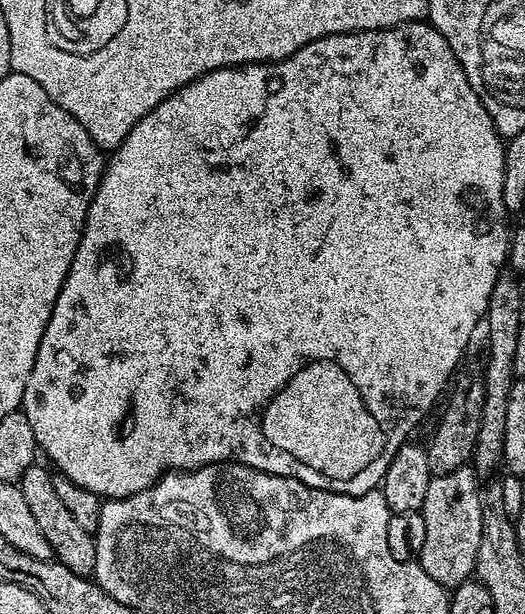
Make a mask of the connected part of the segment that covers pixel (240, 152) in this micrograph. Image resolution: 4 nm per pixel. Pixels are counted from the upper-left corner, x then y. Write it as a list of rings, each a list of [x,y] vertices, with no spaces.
[[[427,21],[402,23],[400,27],[388,27],[385,31],[350,31],[326,35],[325,38],[305,45],[297,53],[277,63],[244,63],[242,67],[222,67],[186,83],[169,98],[161,100],[148,115],[141,117],[141,121],[133,125],[125,141],[121,141],[121,145],[110,152],[106,160],[99,188],[95,191],[87,210],[87,219],[83,222],[83,236],[79,248],[61,285],[61,293],[53,305],[49,325],[41,337],[33,369],[25,385],[21,410],[33,428],[36,448],[51,458],[50,466],[58,474],[64,475],[81,489],[87,489],[89,493],[104,500],[124,499],[136,495],[149,489],[158,479],[172,471],[194,471],[195,468],[210,463],[240,463],[270,475],[284,475],[310,487],[322,491],[336,491],[342,495],[363,495],[366,491],[376,490],[386,477],[394,455],[412,438],[411,430],[430,413],[439,390],[452,382],[456,374],[455,366],[462,361],[463,350],[470,345],[475,330],[478,327],[480,330],[487,314],[493,285],[497,285],[499,276],[508,262],[509,212],[505,209],[501,197],[505,173],[504,146],[499,130],[493,125],[486,106],[481,105],[477,93],[469,85],[449,41],[445,41],[439,30]]]

